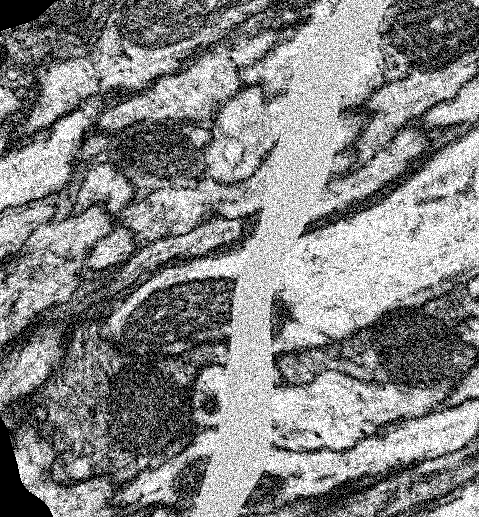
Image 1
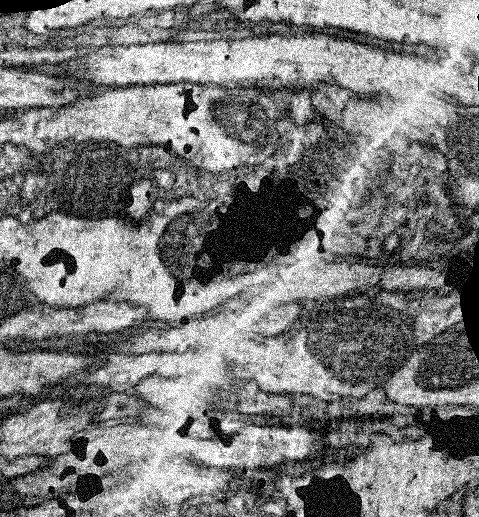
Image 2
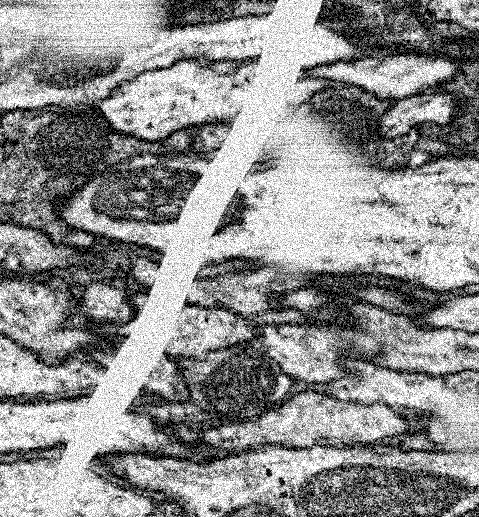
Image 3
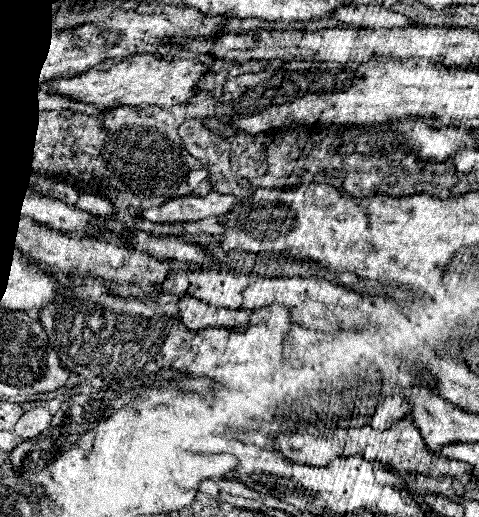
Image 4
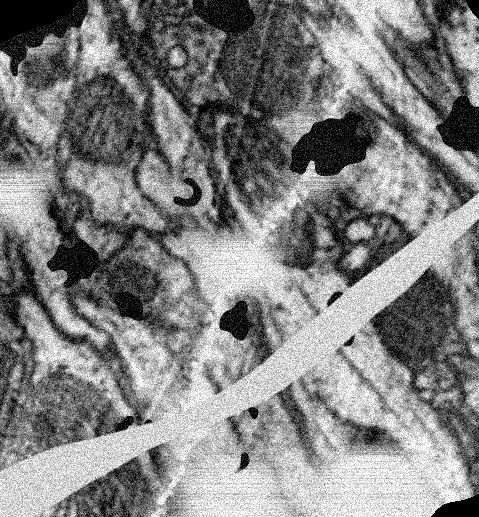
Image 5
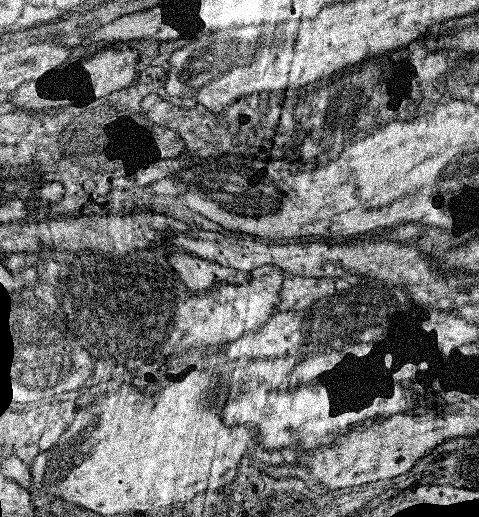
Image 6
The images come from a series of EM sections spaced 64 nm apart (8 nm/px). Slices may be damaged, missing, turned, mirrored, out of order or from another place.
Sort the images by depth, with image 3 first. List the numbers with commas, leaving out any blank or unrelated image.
3, 1, 5, 2, 6, 4

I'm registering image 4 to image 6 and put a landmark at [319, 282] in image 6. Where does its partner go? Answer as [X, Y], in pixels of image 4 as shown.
[319, 339]

